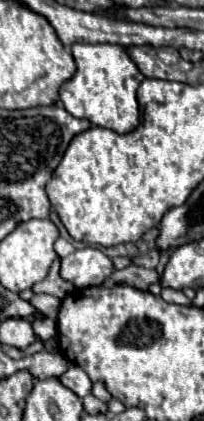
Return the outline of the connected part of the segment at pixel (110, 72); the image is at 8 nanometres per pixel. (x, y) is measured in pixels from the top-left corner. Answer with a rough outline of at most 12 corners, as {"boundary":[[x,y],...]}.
{"boundary":[[73,45],[59,89],[77,119],[139,125],[145,79],[119,45]]}

